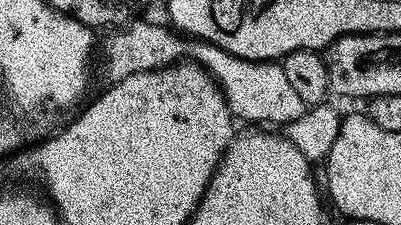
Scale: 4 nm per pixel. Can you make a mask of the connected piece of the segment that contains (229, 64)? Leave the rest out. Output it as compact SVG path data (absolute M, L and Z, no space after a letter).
M135 19L126 27L116 28L112 32L115 34L104 45L102 42L103 73L108 77L106 79L108 82L114 83L138 73L150 73L153 69L163 69L166 65L173 65L186 59L201 66L219 85L232 118L241 117L253 123L286 125L301 117L306 111L307 107L298 98L297 91L290 86L282 64L241 59L208 41L188 39L166 24L150 25L143 20Z

